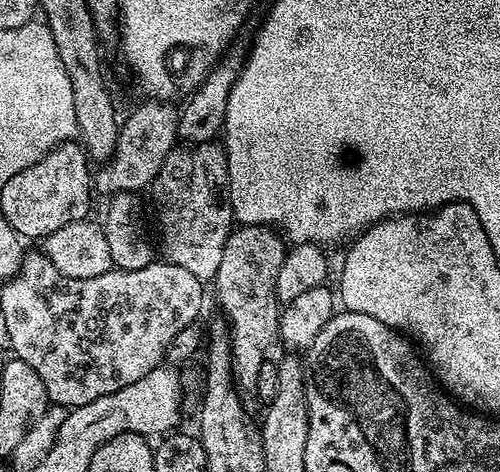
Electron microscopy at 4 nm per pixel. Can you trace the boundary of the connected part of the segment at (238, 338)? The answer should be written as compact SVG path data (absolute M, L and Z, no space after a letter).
M259 224L234 227L223 246L219 270L213 275L211 287L217 295L227 321L229 346L233 353L233 374L242 389L256 389L259 366L270 355L269 347L278 339L279 305L275 294L275 278L287 251L282 233Z

